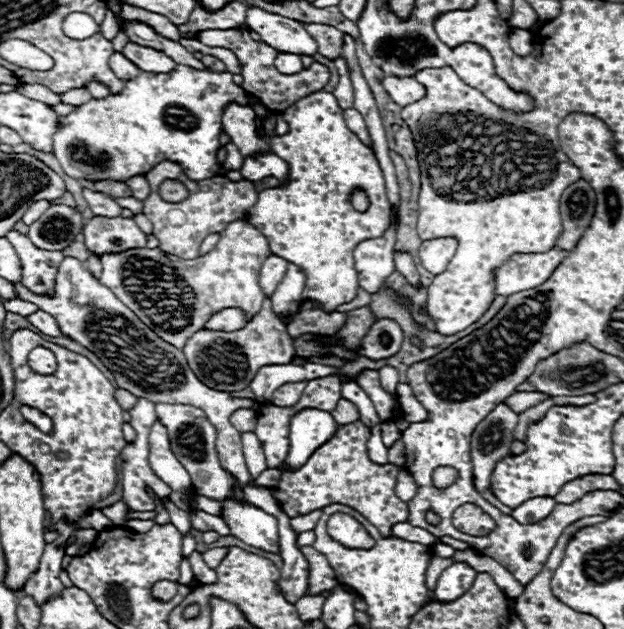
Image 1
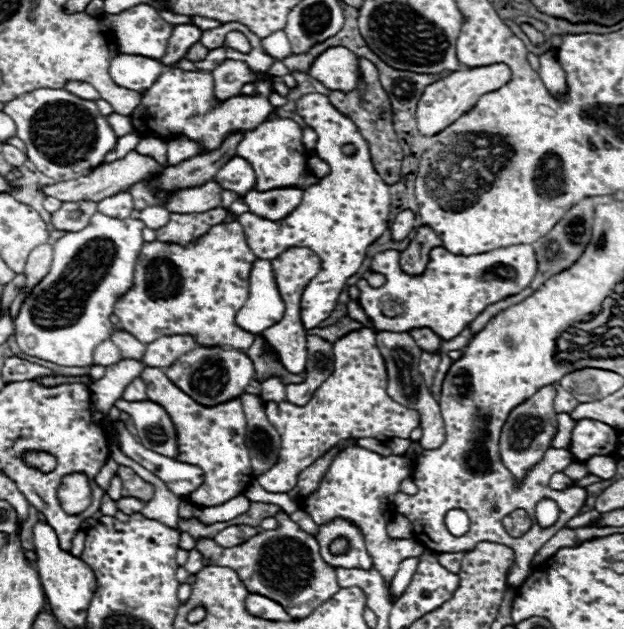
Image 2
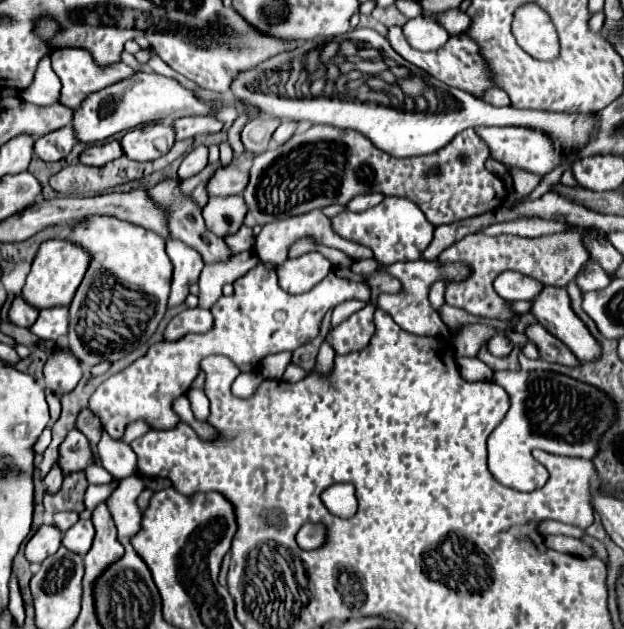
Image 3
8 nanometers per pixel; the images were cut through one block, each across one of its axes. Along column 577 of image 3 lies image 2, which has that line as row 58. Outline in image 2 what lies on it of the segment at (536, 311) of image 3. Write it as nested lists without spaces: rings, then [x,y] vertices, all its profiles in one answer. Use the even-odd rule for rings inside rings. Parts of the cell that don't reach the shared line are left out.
[[[344,46],[324,50],[310,66],[310,76],[330,90],[354,90],[358,82],[358,56]]]

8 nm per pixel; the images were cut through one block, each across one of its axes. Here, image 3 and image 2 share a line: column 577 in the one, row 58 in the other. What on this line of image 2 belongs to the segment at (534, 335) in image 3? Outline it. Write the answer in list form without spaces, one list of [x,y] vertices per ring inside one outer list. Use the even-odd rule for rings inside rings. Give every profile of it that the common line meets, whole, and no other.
[[[358,58],[358,72],[360,72],[360,86],[352,92],[340,92],[340,90],[332,90],[330,92],[330,102],[342,112],[348,114],[356,126],[360,128],[360,132],[364,134],[368,146],[370,146],[370,154],[372,154],[372,164],[374,170],[380,174],[380,178],[388,184],[396,184],[400,180],[400,166],[402,166],[402,148],[396,140],[396,132],[392,126],[392,106],[390,106],[390,98],[386,94],[386,90],[382,88],[380,80],[378,80],[378,70],[376,66],[366,60],[366,58]]]

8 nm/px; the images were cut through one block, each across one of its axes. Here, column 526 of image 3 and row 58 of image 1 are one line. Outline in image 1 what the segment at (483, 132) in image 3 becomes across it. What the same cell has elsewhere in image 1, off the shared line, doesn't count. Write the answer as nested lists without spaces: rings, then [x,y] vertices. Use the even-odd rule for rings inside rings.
[[[128,42],[122,51],[130,61],[134,62],[142,72],[168,72],[176,66],[176,62],[166,56],[160,50],[148,48],[148,46],[140,46],[134,42]]]

